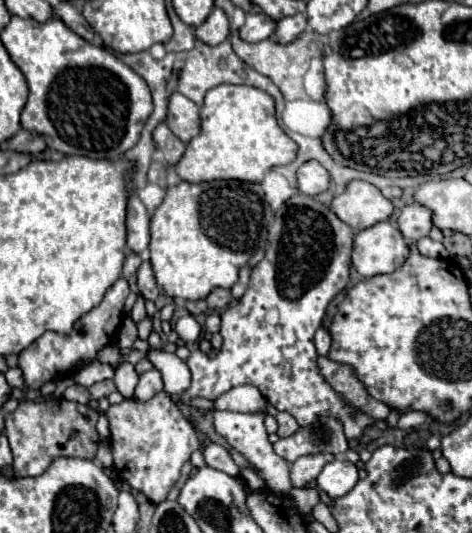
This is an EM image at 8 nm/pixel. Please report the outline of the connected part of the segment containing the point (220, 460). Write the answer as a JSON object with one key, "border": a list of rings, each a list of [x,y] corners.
{"border":[[[214,442],[208,444],[204,448],[204,460],[206,460],[208,466],[212,466],[216,470],[222,470],[222,472],[226,472],[230,476],[238,476],[240,474],[240,468],[234,464],[234,460],[228,454],[228,450],[224,446],[220,446],[220,444],[214,444]]]}

